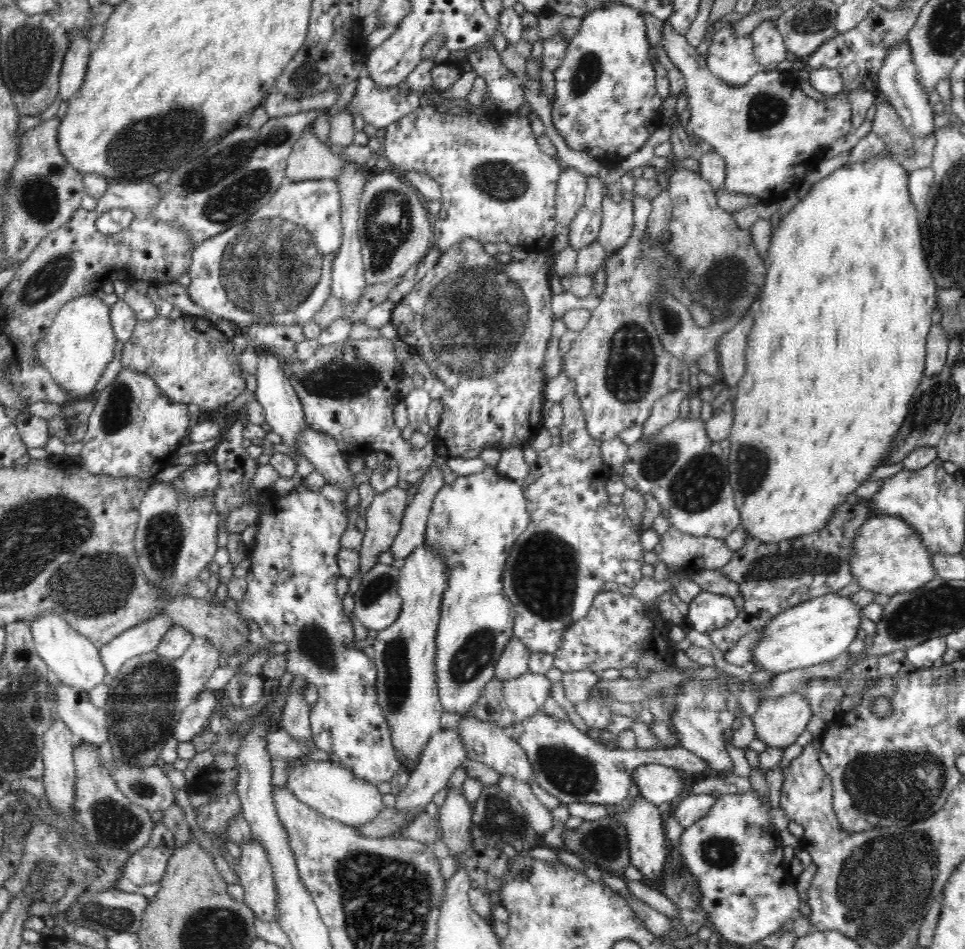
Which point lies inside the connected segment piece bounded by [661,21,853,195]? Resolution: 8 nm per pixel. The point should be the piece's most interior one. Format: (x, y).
(767, 133)

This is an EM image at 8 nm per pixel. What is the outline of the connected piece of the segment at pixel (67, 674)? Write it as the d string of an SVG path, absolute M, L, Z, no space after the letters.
M49 611L31 624L31 634L35 643L35 652L48 665L49 671L56 680L68 687L89 693L104 683L106 667L101 662L99 649L88 637L82 636L66 623L60 614Z

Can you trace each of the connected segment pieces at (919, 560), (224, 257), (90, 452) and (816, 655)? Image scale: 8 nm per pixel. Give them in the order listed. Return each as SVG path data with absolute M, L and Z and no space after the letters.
M874 514L856 532L854 554L849 558L852 583L858 583L864 590L890 597L916 590L937 577L930 559L932 554L930 549L924 547L920 535L905 520L896 515Z
M334 179L321 180L302 180L300 182L285 181L277 192L270 198L268 204L263 205L248 221L241 225L233 226L220 234L204 240L202 244L195 247L191 254L191 267L189 276L192 282L189 282L186 287L190 298L200 305L206 312L217 313L218 316L235 322L238 329L241 331L251 324L287 324L287 325L302 325L308 323L314 315L325 306L325 302L332 296L332 270L333 262L336 258L336 253L342 244L342 195L338 191L338 185Z
M122 367L114 382L96 396L94 406L94 411L88 418L87 431L78 456L81 466L95 475L137 476L142 482L150 485L155 476L158 476L158 472L162 472L162 468L171 464L171 457L176 454L181 446L180 440L186 438L190 428L187 404L169 399L154 380L150 379L150 375L134 369Z
M836 593L817 596L797 604L778 614L762 628L763 638L754 648L748 665L755 667L758 664L773 676L778 676L780 672L792 672L795 668L812 667L837 659L847 653L850 644L857 638L862 610L850 596L839 596Z

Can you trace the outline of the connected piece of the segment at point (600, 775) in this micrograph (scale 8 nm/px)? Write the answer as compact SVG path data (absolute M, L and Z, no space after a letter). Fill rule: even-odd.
M545 712L533 714L523 721L513 724L509 728L516 742L524 749L528 761L532 763L535 774L535 782L538 783L548 794L561 800L564 805L571 802L585 802L590 804L617 805L628 797L628 789L632 780L632 772L638 766L660 763L664 766L684 771L688 774L704 772L709 766L704 760L695 756L694 753L683 747L674 747L660 750L620 750L608 749L598 743L584 732L581 732L573 723L552 717Z

